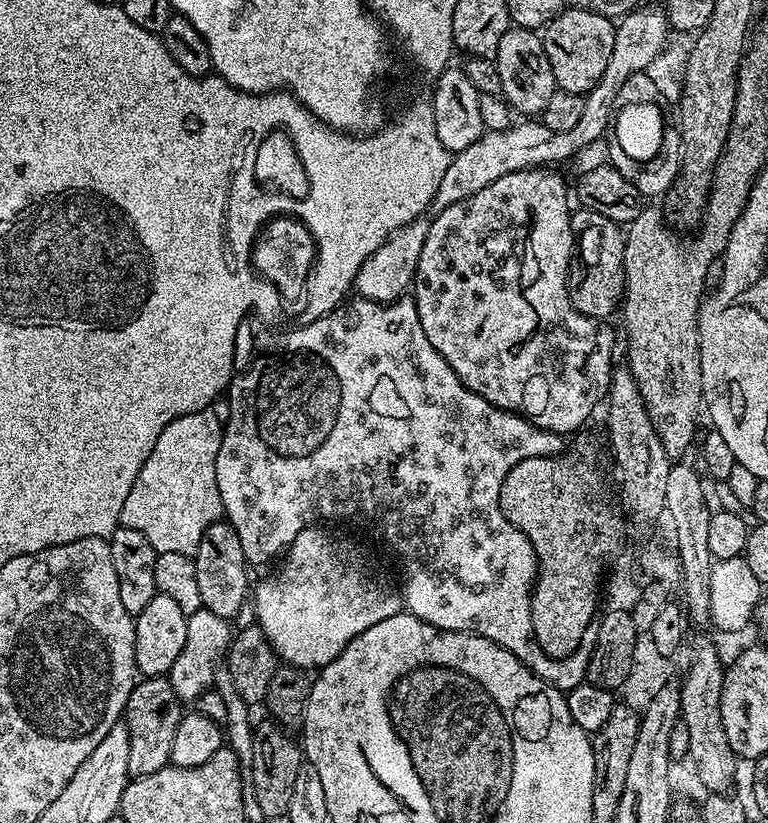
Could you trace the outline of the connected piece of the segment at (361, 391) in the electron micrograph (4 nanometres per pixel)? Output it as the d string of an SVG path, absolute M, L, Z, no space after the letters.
M405 294L390 304L375 304L373 300L349 299L347 302L328 312L309 324L301 323L293 327L277 344L272 344L268 352L255 357L244 372L236 372L232 383L226 389L228 400L228 420L224 424L224 437L218 446L216 459L216 477L220 501L224 507L223 515L238 534L242 542L242 554L249 565L264 564L279 557L294 542L294 538L309 523L312 515L325 516L328 520L340 520L351 512L357 512L368 520L380 523L380 532L384 540L396 551L400 564L404 567L404 588L402 587L402 604L411 615L417 616L424 624L441 628L447 632L475 632L514 654L529 668L534 675L548 684L554 685L559 692L568 693L574 686L585 683L588 679L588 652L581 650L570 654L564 660L551 660L538 646L532 629L532 590L530 568L524 565L524 552L529 551L528 541L524 535L505 520L500 509L500 484L506 474L518 462L535 456L554 456L564 451L566 440L561 433L548 432L534 426L529 420L523 420L512 412L494 408L486 398L474 394L460 381L458 374L430 346L426 330L418 318L415 299Z

